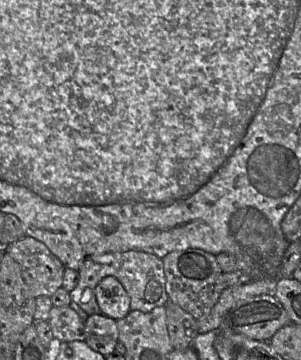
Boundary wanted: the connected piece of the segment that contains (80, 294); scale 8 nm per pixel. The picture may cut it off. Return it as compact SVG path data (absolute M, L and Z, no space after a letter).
M129 250L107 252L86 258L78 270L79 280L70 291L71 300L78 304L88 315L102 314L95 295L96 285L106 276L116 277L130 298L130 310L149 312L158 306L166 306L169 296L166 290L166 277L162 254Z

